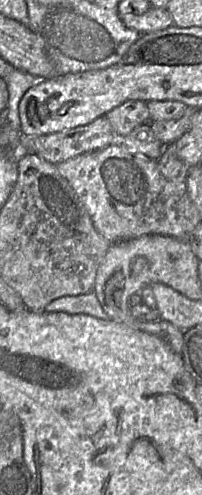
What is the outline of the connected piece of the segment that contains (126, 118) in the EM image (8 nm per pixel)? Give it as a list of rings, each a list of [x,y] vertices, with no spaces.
[[[129,100],[114,108],[106,115],[117,139],[131,133],[136,127],[148,123],[149,110],[147,102]]]

